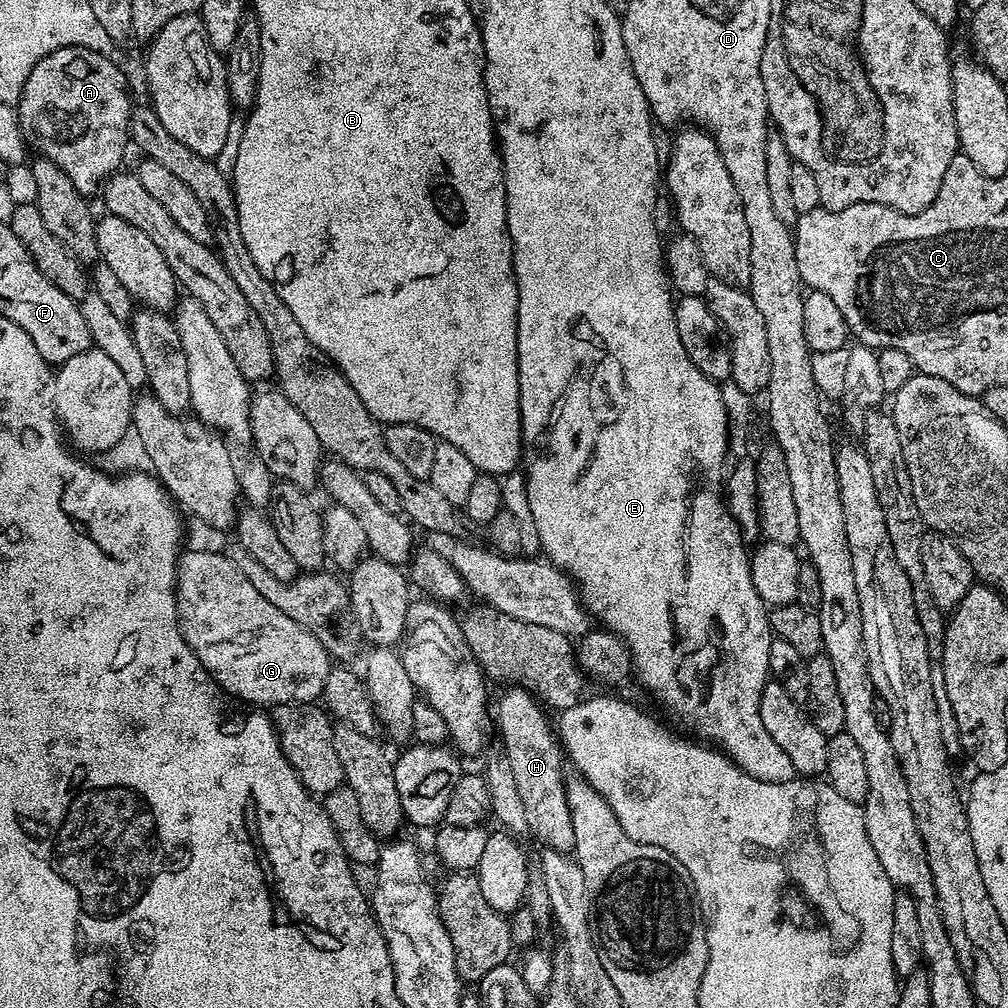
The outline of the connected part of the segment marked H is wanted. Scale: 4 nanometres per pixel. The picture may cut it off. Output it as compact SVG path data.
M508 686L503 689L500 701L494 704L494 720L498 725L498 740L502 745L504 755L510 758L510 766L514 770L514 782L518 785L518 795L522 797L522 806L526 809L526 822L529 833L541 840L541 845L552 848L556 852L571 853L576 847L574 842L574 822L570 822L570 806L566 806L566 790L564 778L566 769L566 756L562 751L554 728L548 725L544 717L545 709L538 703L537 697L533 696L527 688Z

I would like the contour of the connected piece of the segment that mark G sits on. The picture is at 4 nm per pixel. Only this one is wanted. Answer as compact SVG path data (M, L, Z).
M185 551L181 555L180 563L176 565L176 612L180 616L182 634L190 646L190 650L194 650L198 662L202 662L205 670L214 677L216 685L237 701L248 706L275 706L278 704L311 704L323 697L326 678L330 671L328 652L304 626L298 625L298 622L287 617L278 607L271 605L266 598L263 598L262 594L258 594L258 590L254 590L251 582L243 576L242 570L238 570L238 566L234 566L234 562L230 562L224 552Z

